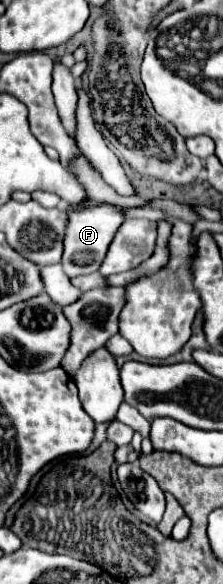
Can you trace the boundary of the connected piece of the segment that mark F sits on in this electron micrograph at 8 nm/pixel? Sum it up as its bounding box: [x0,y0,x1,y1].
[63,206,123,278]

